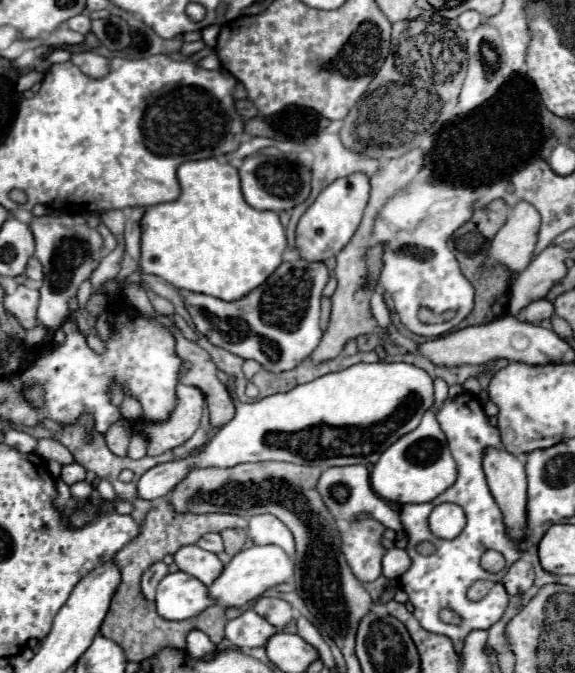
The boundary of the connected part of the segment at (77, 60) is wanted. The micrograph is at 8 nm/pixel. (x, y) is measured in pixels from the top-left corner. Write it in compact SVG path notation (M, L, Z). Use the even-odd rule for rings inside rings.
M84 51L84 53L74 53L72 63L78 65L88 77L100 79L110 73L110 59L104 55L98 55L94 51Z

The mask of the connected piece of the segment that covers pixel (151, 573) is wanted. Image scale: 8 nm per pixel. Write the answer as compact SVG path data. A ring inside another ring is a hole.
M158 561L154 563L144 575L142 575L142 595L148 599L148 601L154 601L154 595L156 595L156 587L158 583L162 581L162 577L168 575L168 565Z

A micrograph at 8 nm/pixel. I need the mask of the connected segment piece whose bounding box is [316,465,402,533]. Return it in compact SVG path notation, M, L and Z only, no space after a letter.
M348 465L348 467L330 467L326 469L322 475L320 475L320 481L316 485L316 489L320 491L326 507L330 509L330 513L336 517L336 519L344 519L344 521L354 521L358 515L366 513L368 517L374 517L374 521L382 523L384 527L392 529L392 531L400 531L402 525L400 525L400 519L398 519L398 513L386 505L384 499L380 499L372 487L370 487L370 475L368 475L368 469L364 465Z

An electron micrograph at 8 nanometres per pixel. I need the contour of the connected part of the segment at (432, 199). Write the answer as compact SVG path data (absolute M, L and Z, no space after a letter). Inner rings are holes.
M428 179L394 195L374 223L374 237L384 245L384 269L378 287L392 295L400 321L416 335L436 339L454 329L474 307L474 289L460 273L458 261L446 243L472 217L472 203L474 195L468 187ZM422 307L432 309L436 315L446 311L452 315L442 323L422 323L418 319Z

